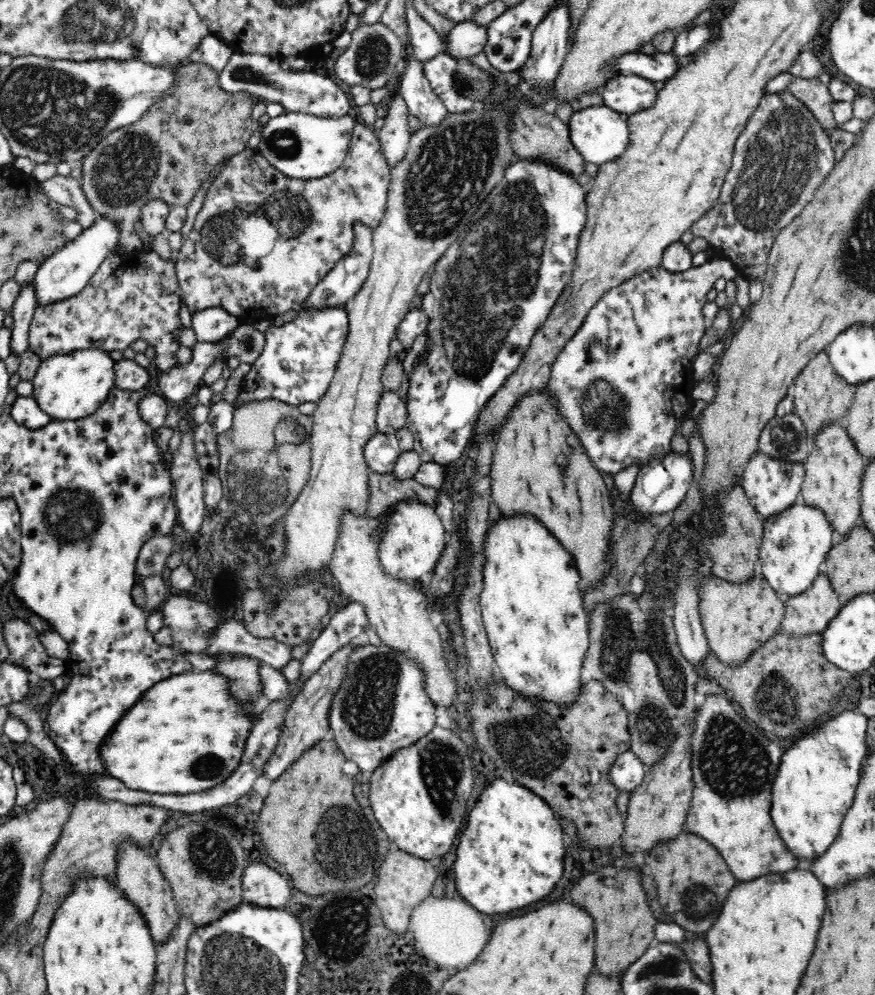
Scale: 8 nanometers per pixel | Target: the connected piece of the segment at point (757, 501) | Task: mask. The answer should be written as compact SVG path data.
M758 450L752 458L748 459L748 464L744 466L741 486L749 501L756 507L756 511L765 519L776 516L777 512L788 508L792 503L800 500L802 482L805 471L801 463L792 462L788 465L782 460L771 458Z

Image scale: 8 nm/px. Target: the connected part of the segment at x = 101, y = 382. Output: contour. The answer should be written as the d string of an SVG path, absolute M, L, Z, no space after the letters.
M85 348L41 361L31 381L33 397L40 408L50 414L53 420L86 418L94 414L106 400L112 388L116 387L116 361L110 351L100 348Z

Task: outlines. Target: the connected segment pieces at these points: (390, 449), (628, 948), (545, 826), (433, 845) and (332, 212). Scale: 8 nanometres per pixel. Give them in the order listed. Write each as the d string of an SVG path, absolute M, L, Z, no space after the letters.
M376 433L364 445L364 457L371 471L385 474L393 468L401 456L395 433Z
M625 861L621 863L621 867L616 862L602 865L582 877L582 882L577 882L570 894L576 904L584 906L594 916L598 972L622 972L654 944L657 918L649 905L638 867L628 867Z
M496 778L480 792L458 838L454 872L460 894L476 910L486 914L510 914L532 906L534 900L544 900L562 876L565 851L560 839L562 832L555 812L540 795L524 785L510 784L502 778Z
M432 728L428 734L408 746L396 749L384 759L384 762L370 772L369 800L382 829L402 850L426 860L438 860L446 854L452 842L456 840L458 830L464 824L466 800L472 792L472 760L468 756L466 744L458 737L456 729Z
M361 121L358 122L356 128L353 130L344 164L324 178L312 178L311 181L288 178L274 169L273 166L270 166L260 156L260 153L250 146L242 150L240 154L231 157L218 173L212 177L210 185L204 194L202 206L196 214L191 232L188 237L183 239L180 252L178 252L178 258L176 258L175 273L177 281L191 314L197 310L223 308L228 314L237 318L238 325L250 325L258 322L258 320L271 320L273 317L278 317L284 312L288 312L288 310L301 311L304 304L308 302L308 298L310 298L310 294L312 294L312 290L316 288L316 285L328 274L328 271L336 263L349 254L353 239L353 230L356 225L366 225L372 227L372 230L379 225L380 219L384 216L387 207L390 182L391 171L381 153L377 135L372 133L370 128L364 126Z

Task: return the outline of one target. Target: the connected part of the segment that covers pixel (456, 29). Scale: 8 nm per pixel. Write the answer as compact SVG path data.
M474 21L459 23L451 27L449 32L450 56L470 58L485 50L488 43L488 29Z

